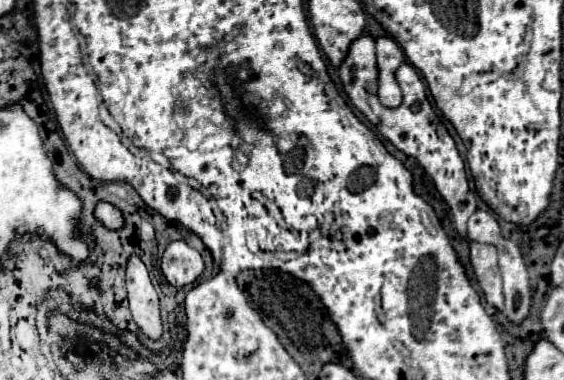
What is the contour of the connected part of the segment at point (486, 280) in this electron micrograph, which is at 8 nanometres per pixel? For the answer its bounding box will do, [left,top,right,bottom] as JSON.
[470,242,504,310]

